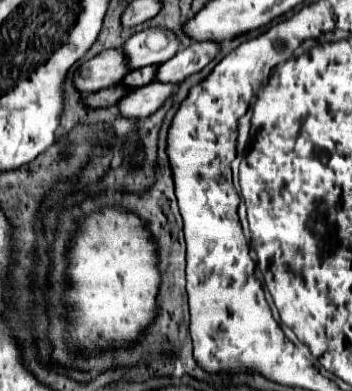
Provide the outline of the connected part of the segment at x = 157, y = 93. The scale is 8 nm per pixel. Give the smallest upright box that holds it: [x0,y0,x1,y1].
[118,82,174,118]

